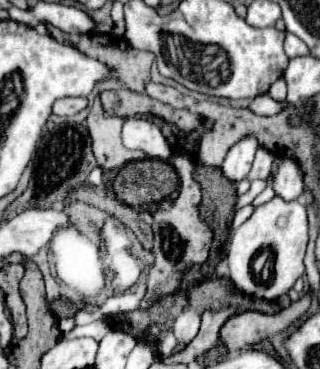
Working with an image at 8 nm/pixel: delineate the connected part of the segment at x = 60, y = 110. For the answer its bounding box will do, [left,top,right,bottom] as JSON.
[53,97,89,115]

